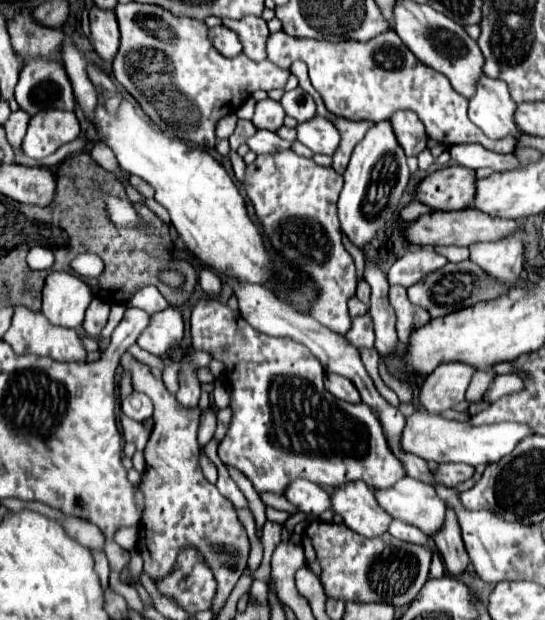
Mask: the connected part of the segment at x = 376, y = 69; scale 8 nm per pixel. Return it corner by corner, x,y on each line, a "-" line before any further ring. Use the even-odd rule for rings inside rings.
283,31
269,35
267,57
279,67
289,69
293,61
301,59
309,67
309,77
325,107
351,121
379,123
393,115
397,109
409,109
419,115
425,131
431,139
455,145
455,143
481,143
495,153
513,153
515,145
511,137
501,141
489,139
467,117
467,99
453,91
449,79
429,67
425,67
399,39
395,31
385,31
367,43
361,41
313,41
293,39

